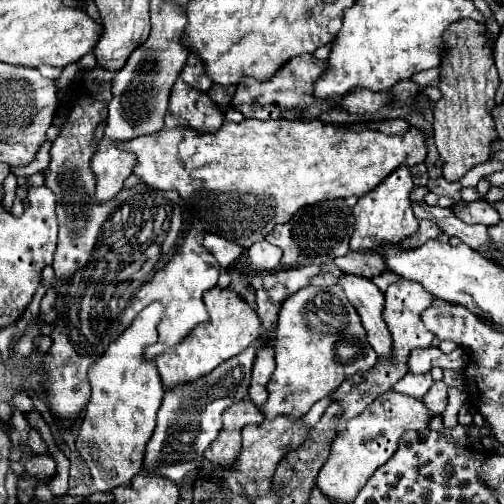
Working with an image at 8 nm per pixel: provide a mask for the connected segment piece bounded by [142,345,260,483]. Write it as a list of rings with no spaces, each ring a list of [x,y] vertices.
[[[250,345],[240,355],[224,361],[218,365],[212,373],[200,377],[200,381],[192,381],[186,385],[180,385],[172,391],[166,391],[162,407],[158,411],[158,421],[154,435],[148,441],[146,455],[144,455],[144,471],[150,475],[166,477],[174,483],[180,483],[180,479],[200,467],[204,459],[204,451],[208,445],[216,439],[218,431],[222,429],[222,415],[224,411],[240,401],[248,399],[248,385],[252,375],[252,365],[258,353],[258,345]]]

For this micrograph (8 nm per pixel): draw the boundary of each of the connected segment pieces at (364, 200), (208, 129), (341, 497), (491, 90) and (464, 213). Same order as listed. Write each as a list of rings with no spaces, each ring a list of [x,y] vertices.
[[[398,167],[384,179],[374,191],[358,197],[358,203],[352,207],[356,225],[350,239],[350,249],[378,249],[382,243],[400,243],[402,239],[410,237],[418,229],[418,219],[412,213],[410,191],[414,189],[412,173],[408,167]]]
[[[178,77],[172,87],[164,123],[166,127],[192,127],[202,133],[212,133],[224,123],[224,111],[208,97],[208,93],[194,89]]]
[[[388,391],[374,399],[374,403],[364,409],[364,413],[352,417],[346,425],[346,429],[336,435],[330,457],[322,465],[318,473],[316,485],[334,501],[354,501],[362,485],[372,477],[372,473],[382,467],[398,449],[400,437],[408,431],[420,431],[428,429],[432,421],[432,413],[428,413],[428,407],[422,399],[414,399],[396,391]]]
[[[464,19],[454,23],[446,35],[446,55],[440,63],[442,99],[434,109],[434,139],[444,161],[444,179],[448,181],[458,181],[474,165],[488,161],[492,155],[490,141],[496,139],[490,109],[496,105],[494,95],[500,79],[492,59],[492,47],[484,39],[484,29],[484,25]]]
[[[484,199],[474,201],[474,203],[464,203],[464,201],[462,203],[456,203],[454,205],[454,213],[464,223],[482,223],[486,227],[492,227],[492,225],[498,225],[500,223],[500,215]]]

